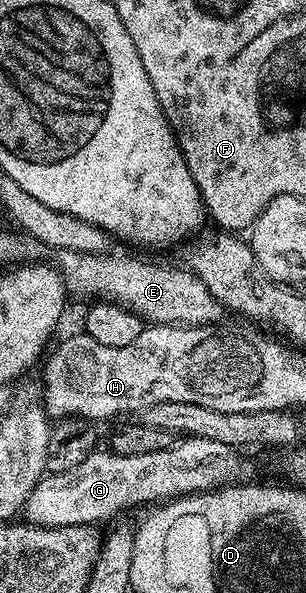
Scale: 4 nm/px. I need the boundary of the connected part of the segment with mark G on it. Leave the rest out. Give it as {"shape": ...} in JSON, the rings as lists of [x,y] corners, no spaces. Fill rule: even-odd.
{"shape":[[[182,437],[160,451],[150,451],[140,455],[122,455],[111,451],[95,451],[84,459],[84,463],[72,467],[72,471],[50,473],[36,483],[32,495],[28,495],[24,517],[31,525],[41,525],[44,529],[59,529],[65,525],[90,525],[103,523],[132,505],[142,505],[145,501],[158,503],[165,499],[177,499],[185,495],[197,495],[207,491],[218,491],[223,487],[234,487],[237,481],[246,481],[254,469],[247,465],[243,454],[231,445],[216,443],[216,439]]]}

